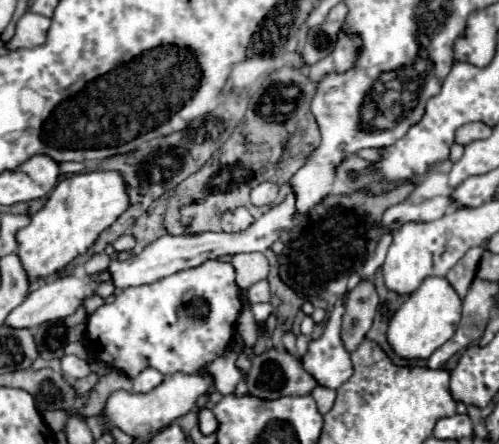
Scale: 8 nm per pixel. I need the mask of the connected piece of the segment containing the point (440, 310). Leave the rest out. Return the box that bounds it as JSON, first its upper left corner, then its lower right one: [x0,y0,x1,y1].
[388,276,462,360]

